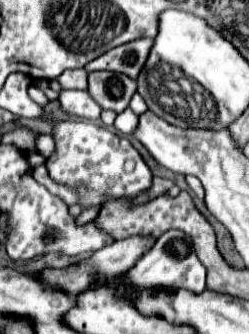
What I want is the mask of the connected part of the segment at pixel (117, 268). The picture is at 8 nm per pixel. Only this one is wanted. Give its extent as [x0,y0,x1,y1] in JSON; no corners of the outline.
[36,238,154,296]

